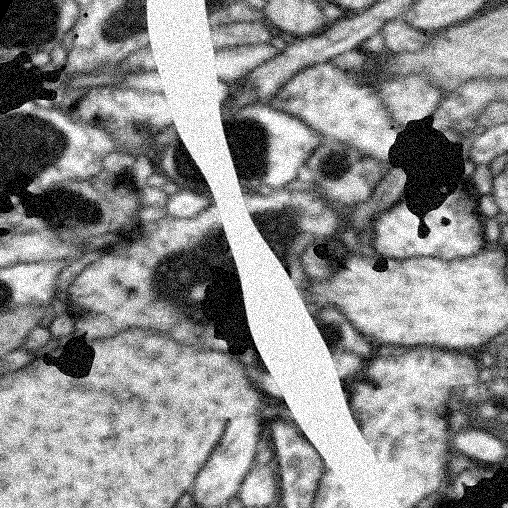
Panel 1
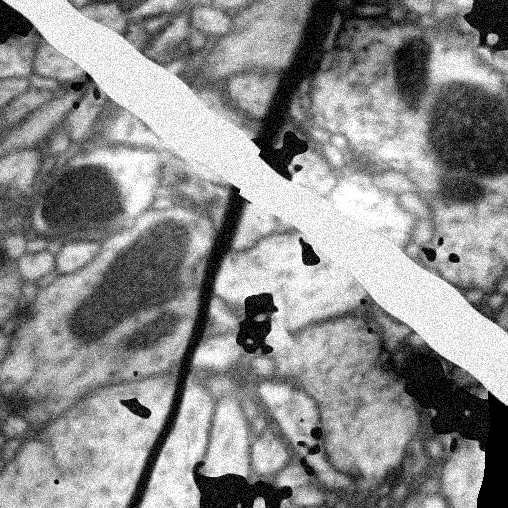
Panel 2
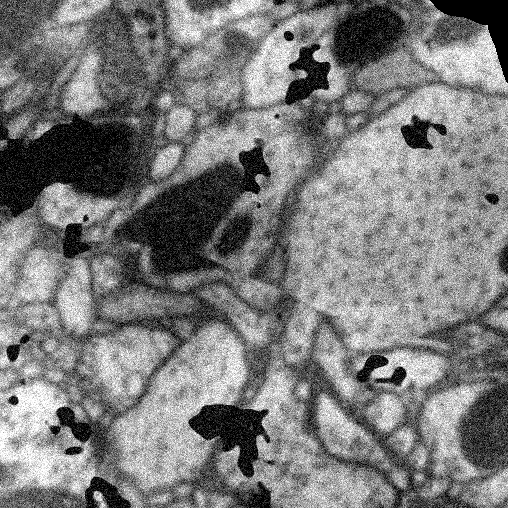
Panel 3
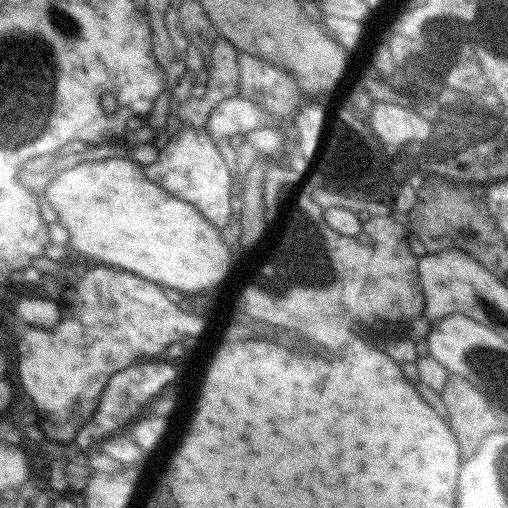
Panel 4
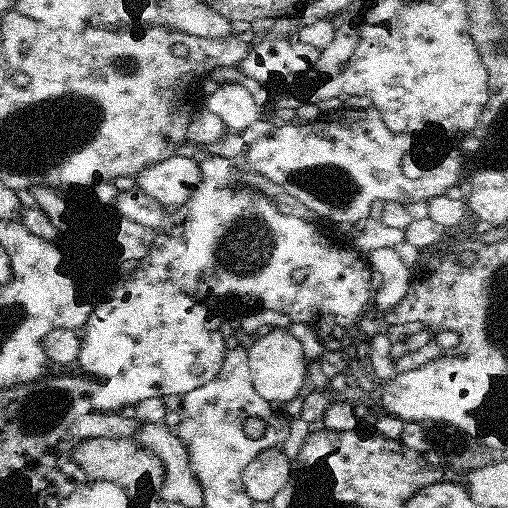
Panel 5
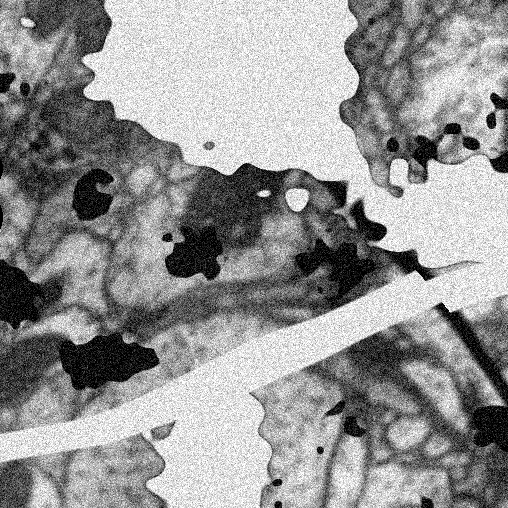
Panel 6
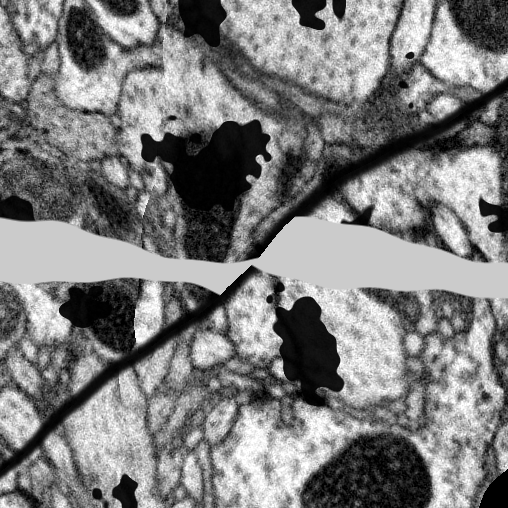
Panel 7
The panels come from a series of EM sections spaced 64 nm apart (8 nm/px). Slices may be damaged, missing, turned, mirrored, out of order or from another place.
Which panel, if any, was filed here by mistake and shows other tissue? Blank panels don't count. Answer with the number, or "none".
5

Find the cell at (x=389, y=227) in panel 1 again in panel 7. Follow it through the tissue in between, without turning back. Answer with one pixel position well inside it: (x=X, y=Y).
(x=257, y=330)

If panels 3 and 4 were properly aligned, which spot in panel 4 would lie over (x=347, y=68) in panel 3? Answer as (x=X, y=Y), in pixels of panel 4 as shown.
(x=468, y=363)

